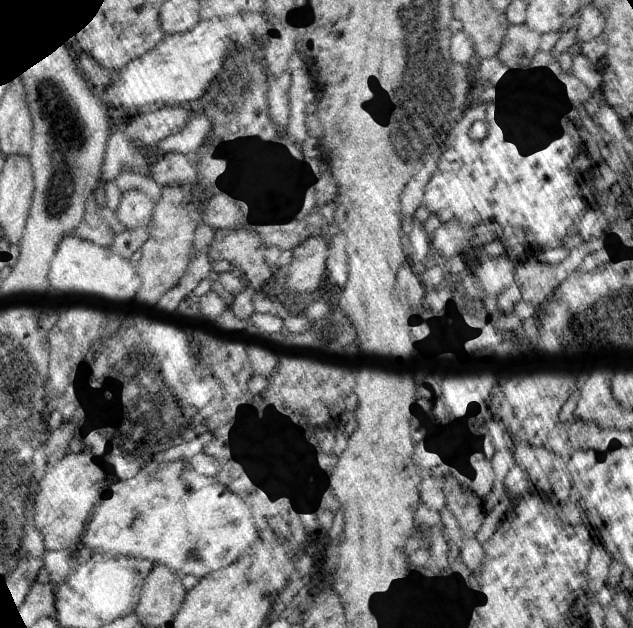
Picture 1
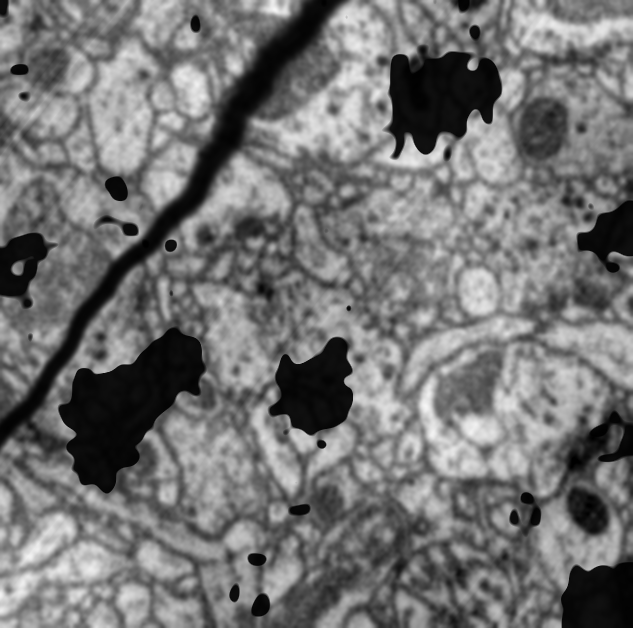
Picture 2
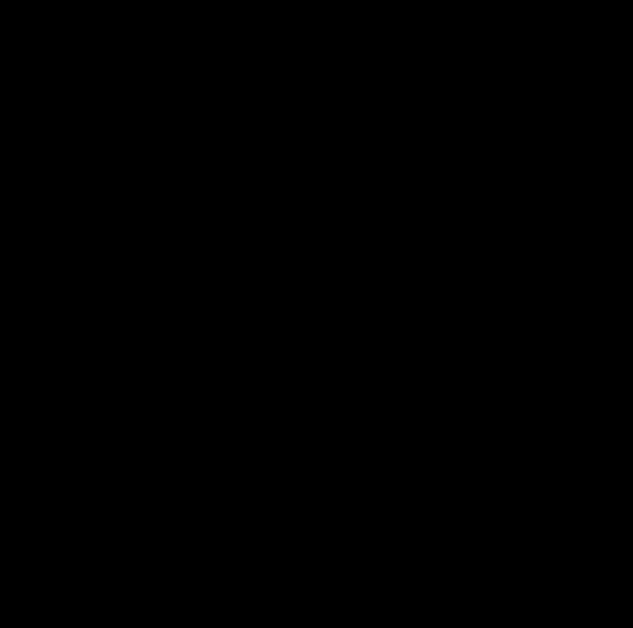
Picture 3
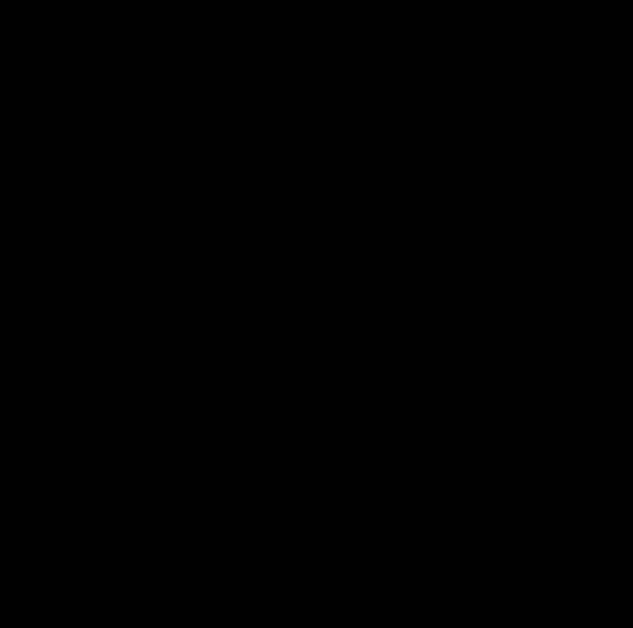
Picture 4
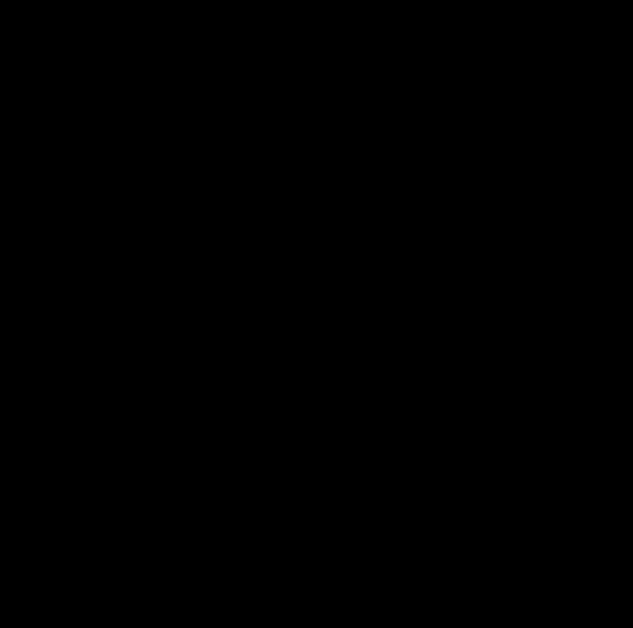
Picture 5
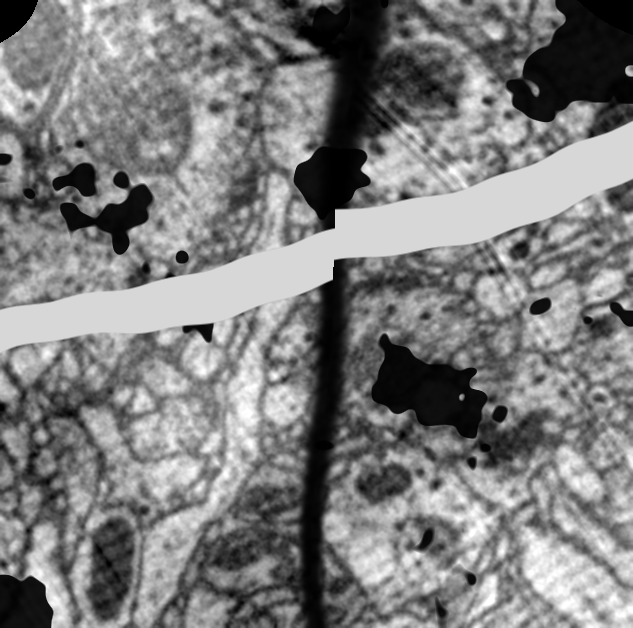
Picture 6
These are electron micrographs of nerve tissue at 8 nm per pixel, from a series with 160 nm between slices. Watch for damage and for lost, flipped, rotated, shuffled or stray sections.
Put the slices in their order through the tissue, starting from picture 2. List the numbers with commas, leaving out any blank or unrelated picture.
2, 6, 1

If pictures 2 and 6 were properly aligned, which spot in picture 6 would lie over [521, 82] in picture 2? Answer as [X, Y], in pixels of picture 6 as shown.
[619, 284]

